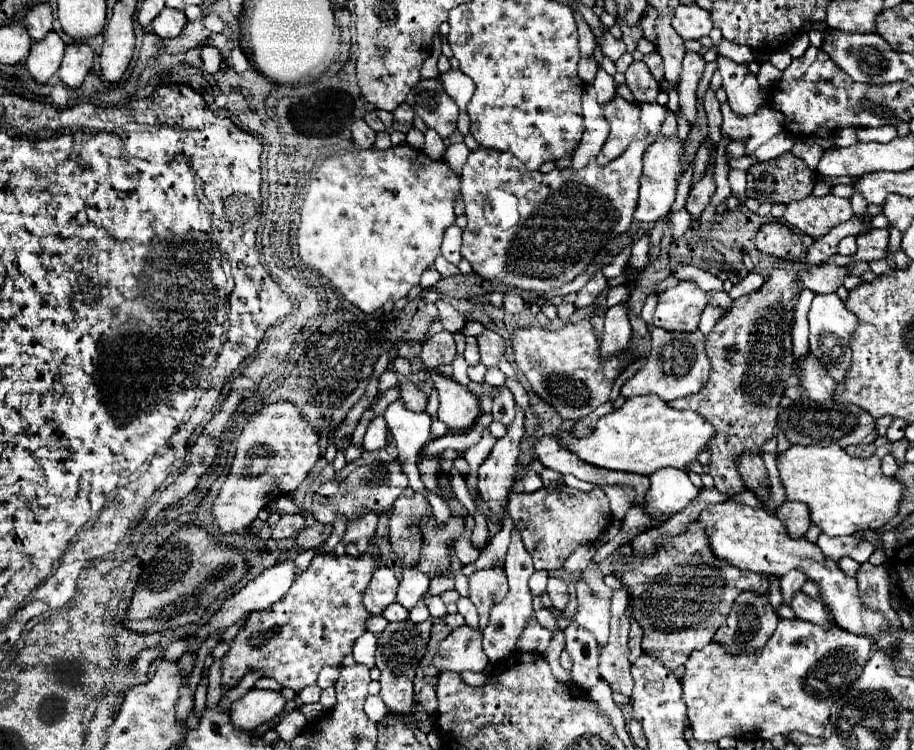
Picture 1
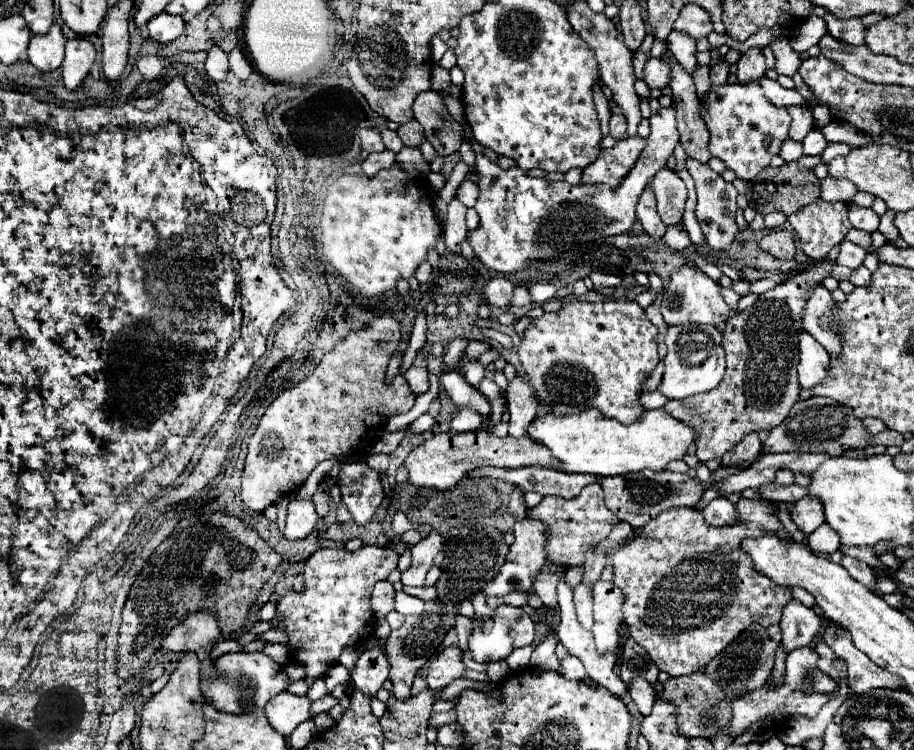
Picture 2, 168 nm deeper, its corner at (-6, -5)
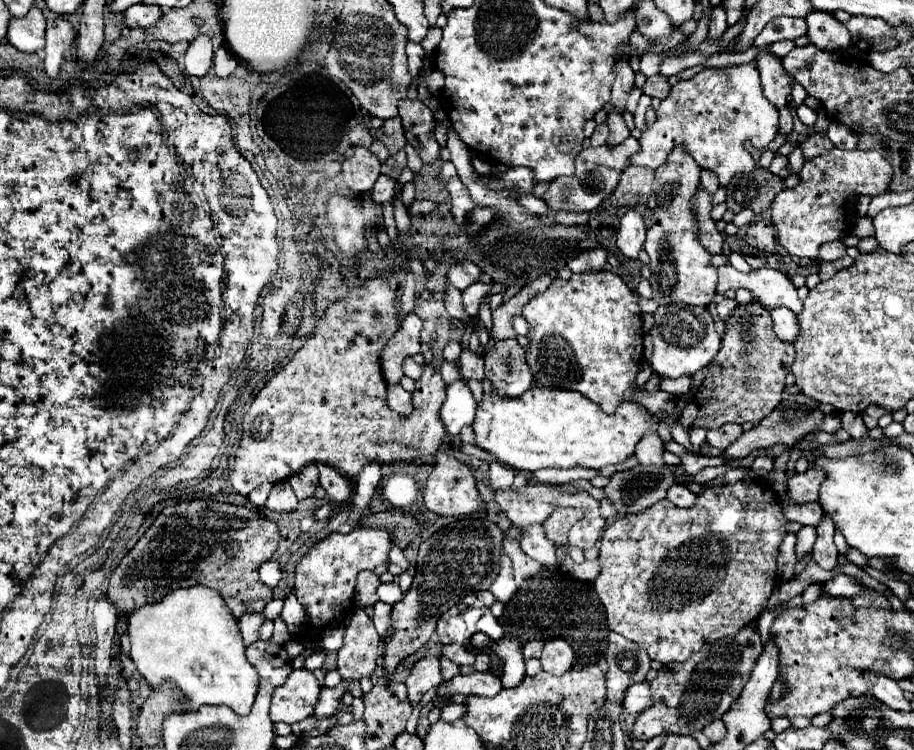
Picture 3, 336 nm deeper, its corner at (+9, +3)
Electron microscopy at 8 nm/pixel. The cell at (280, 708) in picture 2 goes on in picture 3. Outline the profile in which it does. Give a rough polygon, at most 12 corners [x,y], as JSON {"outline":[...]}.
{"outline":[[294,669],[272,695],[274,723],[314,715],[320,685],[312,671]]}

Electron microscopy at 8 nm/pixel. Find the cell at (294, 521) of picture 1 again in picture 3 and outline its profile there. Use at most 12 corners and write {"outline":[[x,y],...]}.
{"outline":[[288,481],[272,487],[266,507],[294,511],[298,499]]}

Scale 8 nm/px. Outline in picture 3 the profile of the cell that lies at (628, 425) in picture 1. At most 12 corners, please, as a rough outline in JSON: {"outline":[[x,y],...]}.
{"outline":[[492,387],[474,443],[518,471],[600,469],[658,423],[578,391]]}

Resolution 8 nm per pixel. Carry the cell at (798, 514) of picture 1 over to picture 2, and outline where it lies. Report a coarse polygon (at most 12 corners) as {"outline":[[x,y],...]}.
{"outline":[[803,497],[791,519],[803,535],[825,523],[819,499]]}

